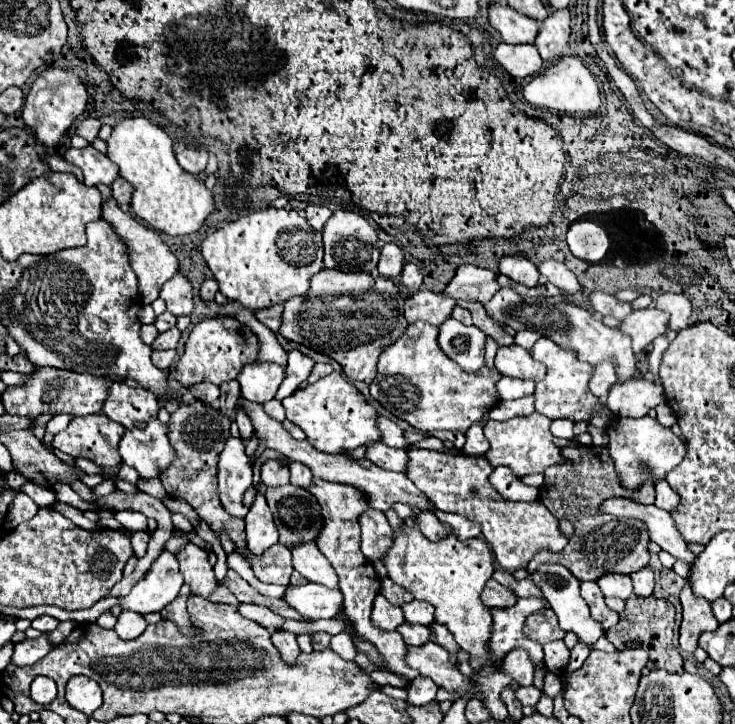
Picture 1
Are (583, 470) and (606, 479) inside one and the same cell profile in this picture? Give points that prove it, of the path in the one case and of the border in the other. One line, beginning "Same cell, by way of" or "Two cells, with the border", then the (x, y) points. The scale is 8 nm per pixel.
Same cell, by way of (596, 472)

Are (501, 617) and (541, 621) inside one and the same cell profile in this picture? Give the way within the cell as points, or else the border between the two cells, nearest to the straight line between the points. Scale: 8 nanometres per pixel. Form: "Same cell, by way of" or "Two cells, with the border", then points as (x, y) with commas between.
Two cells, with the border (543, 645), (530, 640), (524, 634), (523, 625), (530, 614), (535, 614), (549, 607)

